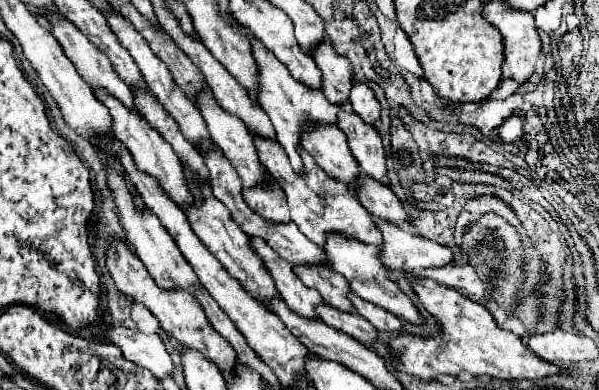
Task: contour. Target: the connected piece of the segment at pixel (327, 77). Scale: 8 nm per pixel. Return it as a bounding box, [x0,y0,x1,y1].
[312,42,354,104]

